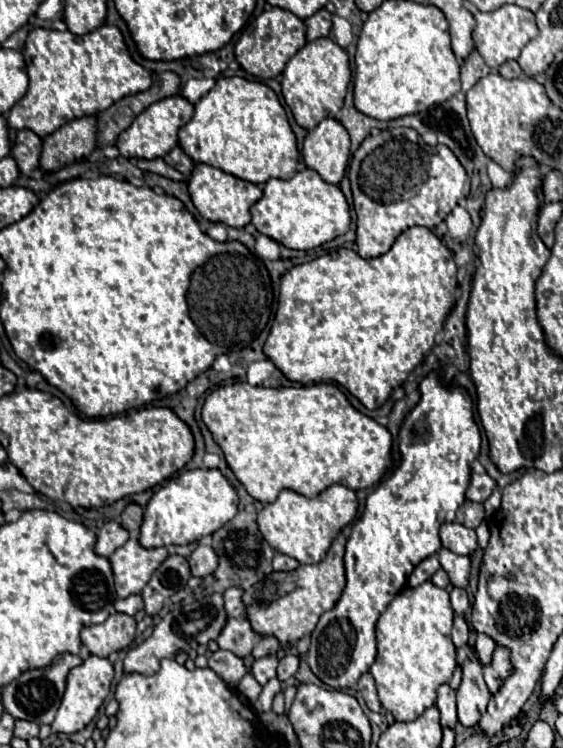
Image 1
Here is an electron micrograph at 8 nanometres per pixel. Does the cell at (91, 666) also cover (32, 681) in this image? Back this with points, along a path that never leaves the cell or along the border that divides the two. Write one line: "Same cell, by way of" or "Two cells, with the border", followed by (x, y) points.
Two cells, with the border (50, 725), (55, 719), (55, 714), (63, 699), (67, 674), (69, 674), (71, 668), (81, 664), (83, 656)

